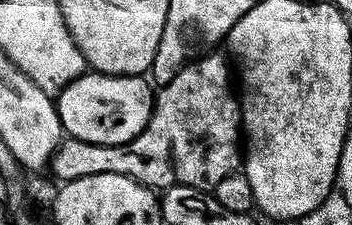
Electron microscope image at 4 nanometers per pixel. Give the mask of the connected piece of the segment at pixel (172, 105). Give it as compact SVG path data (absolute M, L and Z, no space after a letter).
M211 53L188 61L191 62L188 66L180 65L172 73L160 89L163 91L154 95L147 127L133 140L120 146L102 146L70 136L64 137L55 149L49 170L59 177L60 183L72 182L81 176L101 176L101 172L113 172L152 188L188 186L204 192L214 191L215 186L225 180L225 176L236 173L241 166L241 102L236 95L235 98L231 95L231 78L227 75L226 60L219 54Z

